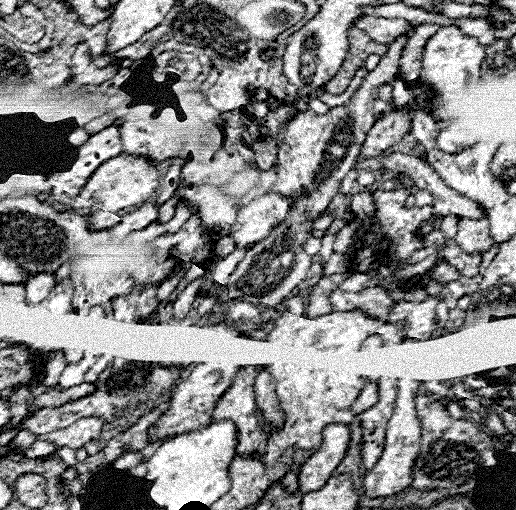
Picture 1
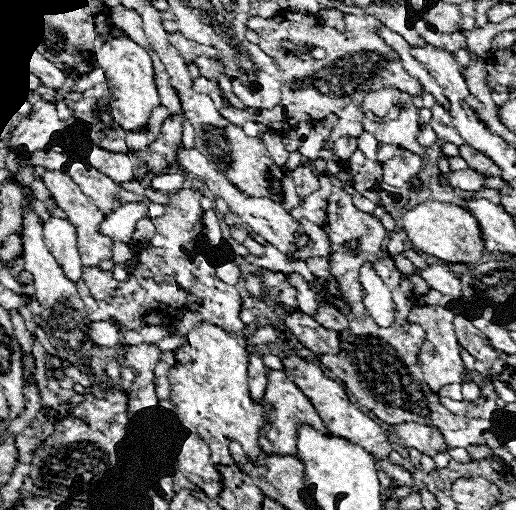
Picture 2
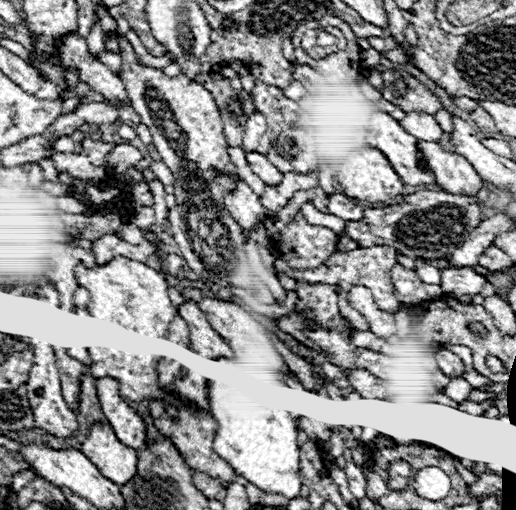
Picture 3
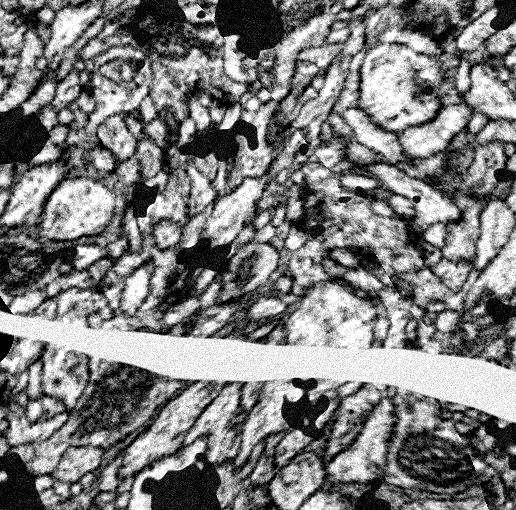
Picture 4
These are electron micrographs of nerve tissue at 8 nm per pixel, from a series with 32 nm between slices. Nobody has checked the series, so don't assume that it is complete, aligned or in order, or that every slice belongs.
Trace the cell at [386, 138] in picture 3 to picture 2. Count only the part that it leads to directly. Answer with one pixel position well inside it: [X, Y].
[500, 233]

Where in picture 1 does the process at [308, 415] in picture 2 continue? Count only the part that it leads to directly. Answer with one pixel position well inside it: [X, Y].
[239, 406]

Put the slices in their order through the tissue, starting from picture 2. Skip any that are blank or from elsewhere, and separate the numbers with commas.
2, 4, 1, 3

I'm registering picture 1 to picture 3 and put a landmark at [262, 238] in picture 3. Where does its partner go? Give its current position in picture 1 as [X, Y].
[216, 256]

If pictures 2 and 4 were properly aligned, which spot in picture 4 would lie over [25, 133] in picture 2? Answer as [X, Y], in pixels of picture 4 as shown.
[509, 104]

